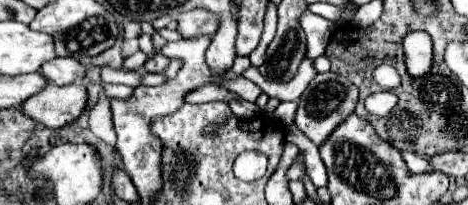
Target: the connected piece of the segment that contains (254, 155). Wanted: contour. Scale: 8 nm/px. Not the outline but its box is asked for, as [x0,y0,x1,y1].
[233,151,267,181]

